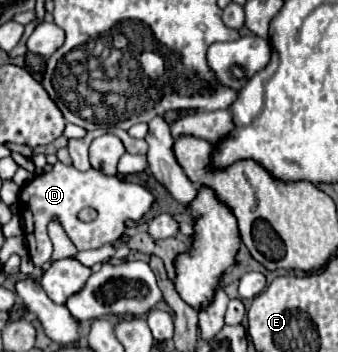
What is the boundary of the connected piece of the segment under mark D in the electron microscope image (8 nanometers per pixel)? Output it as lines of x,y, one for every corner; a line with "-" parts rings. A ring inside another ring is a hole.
55,162
49,172
35,176
27,186
23,186
19,194
21,218
23,218
31,262
39,268
51,260
53,244
47,234
47,224
51,220
59,220
59,224
63,226
71,242
77,246
77,250
93,250
121,238
125,232
125,222
127,220
137,222
143,214
151,210
153,202
155,202
153,194
139,184
121,180
117,176
109,176
97,168
79,172
75,166
-
87,206
93,206
99,212
99,216
91,222
81,222
77,214
81,208
87,208

